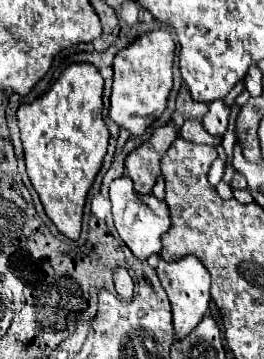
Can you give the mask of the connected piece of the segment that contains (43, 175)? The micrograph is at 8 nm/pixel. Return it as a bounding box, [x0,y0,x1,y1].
[16,64,110,240]

